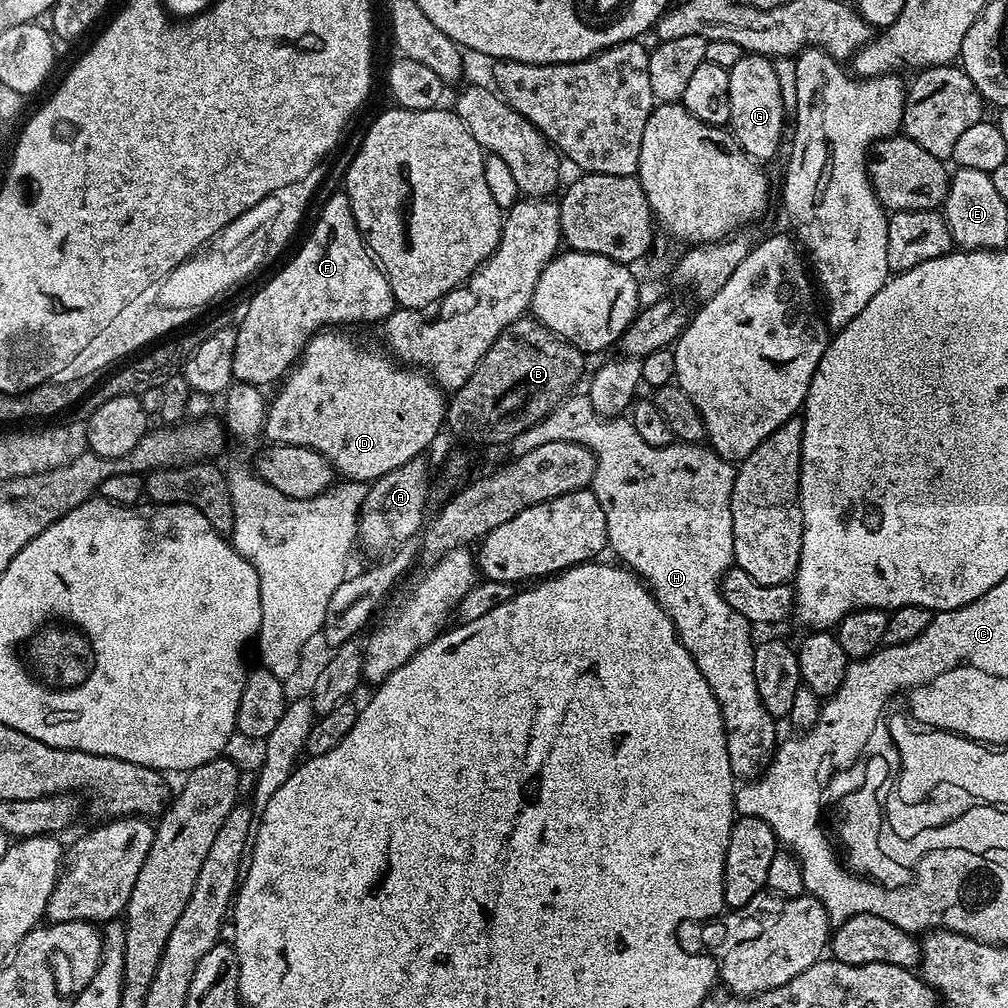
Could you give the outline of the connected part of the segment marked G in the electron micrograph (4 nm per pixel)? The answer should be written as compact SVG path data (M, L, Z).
M742 54L738 62L728 69L730 78L730 110L732 118L730 131L736 141L746 150L746 154L757 162L772 160L780 148L780 139L785 139L782 90L778 86L776 65L769 57L755 54Z

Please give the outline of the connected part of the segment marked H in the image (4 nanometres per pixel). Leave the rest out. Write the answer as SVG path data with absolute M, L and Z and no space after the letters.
M569 395L553 412L546 414L546 418L522 429L510 441L511 455L524 455L551 440L584 444L593 452L596 469L590 491L598 498L602 514L606 514L608 548L616 552L644 552L640 556L639 575L647 581L652 595L672 619L682 646L686 646L690 658L694 658L694 666L702 670L702 678L706 678L710 690L714 690L714 698L718 698L726 730L726 754L730 754L730 770L737 778L755 778L772 759L778 735L777 721L768 713L766 706L762 706L762 698L758 698L758 682L754 682L753 625L742 618L742 614L738 614L738 610L734 610L734 606L730 606L730 602L726 602L720 592L720 582L734 564L730 494L734 490L737 465L716 455L711 447L699 443L673 442L661 448L650 446L650 442L644 441L638 435L638 430L634 430L631 419L599 416L588 395L576 395Z

